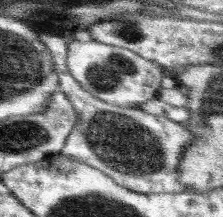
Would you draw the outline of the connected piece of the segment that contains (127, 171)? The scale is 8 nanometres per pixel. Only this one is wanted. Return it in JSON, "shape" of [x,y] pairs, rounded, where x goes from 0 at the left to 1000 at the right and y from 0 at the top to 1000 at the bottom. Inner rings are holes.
{"shape":[[[188,152],[175,171],[242,276],[247,336],[265,359],[256,424],[287,429],[350,525],[350,558],[260,710],[448,779],[457,797],[502,816],[520,848],[619,889],[794,894],[843,880],[798,834],[798,747],[816,691],[865,650],[825,571],[682,530],[610,493],[529,498],[417,447],[332,369],[300,318],[305,230],[283,161]]]}

